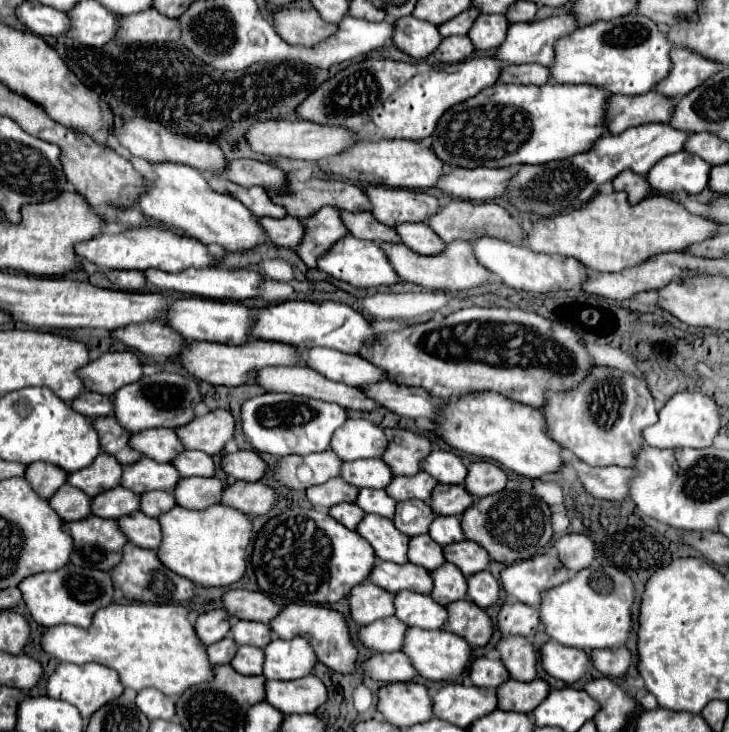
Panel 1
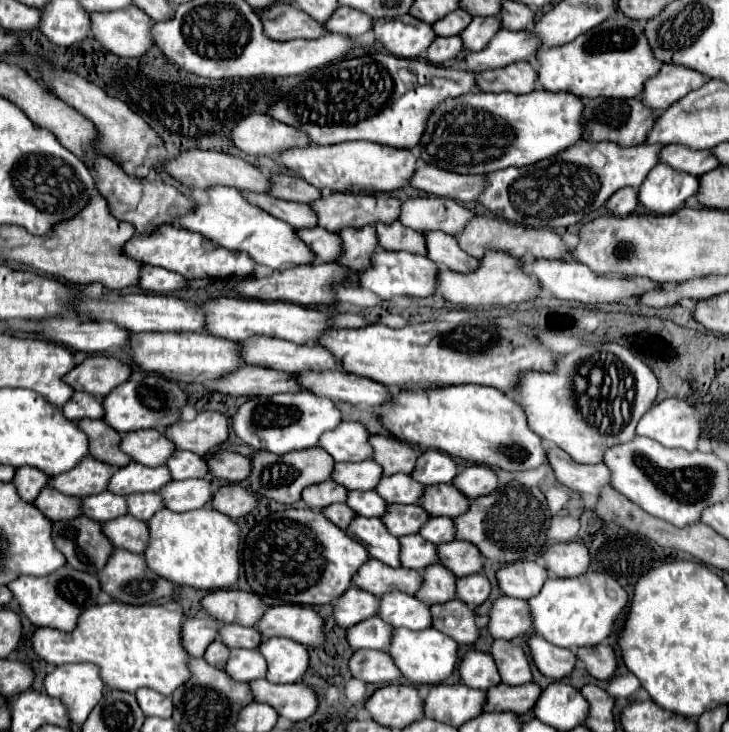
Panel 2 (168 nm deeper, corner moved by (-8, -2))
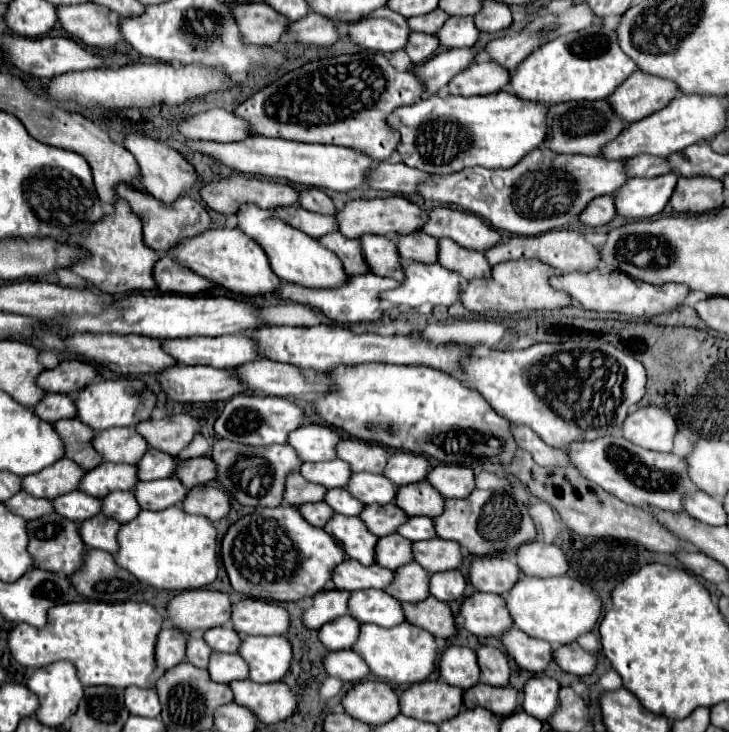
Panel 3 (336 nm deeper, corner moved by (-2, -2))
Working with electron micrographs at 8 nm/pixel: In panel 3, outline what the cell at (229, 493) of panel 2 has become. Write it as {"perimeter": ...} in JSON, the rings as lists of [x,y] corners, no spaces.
{"perimeter":[[[192,487],[182,501],[182,509],[192,515],[202,515],[210,521],[220,521],[230,511],[230,499],[224,495],[224,491],[220,491],[220,487]]]}

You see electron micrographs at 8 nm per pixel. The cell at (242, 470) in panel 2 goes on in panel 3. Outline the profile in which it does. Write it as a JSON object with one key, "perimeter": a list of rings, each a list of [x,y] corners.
{"perimeter":[[[210,457],[178,459],[174,475],[188,489],[194,485],[204,485],[204,483],[212,481],[212,459]]]}

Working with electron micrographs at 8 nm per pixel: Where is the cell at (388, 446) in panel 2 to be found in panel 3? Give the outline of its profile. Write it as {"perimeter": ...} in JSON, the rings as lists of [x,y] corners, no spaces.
{"perimeter":[[[342,439],[336,445],[336,455],[350,465],[352,471],[382,473],[388,461],[388,451],[376,443],[364,443],[358,439]]]}

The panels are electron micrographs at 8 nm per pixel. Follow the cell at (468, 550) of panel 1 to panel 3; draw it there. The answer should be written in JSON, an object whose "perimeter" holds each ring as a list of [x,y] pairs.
{"perimeter":[[[438,537],[412,543],[412,555],[414,555],[414,561],[420,563],[428,573],[458,569],[462,563],[460,545]]]}

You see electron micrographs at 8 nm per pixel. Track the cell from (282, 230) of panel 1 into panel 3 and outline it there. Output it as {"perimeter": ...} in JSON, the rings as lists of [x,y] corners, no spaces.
{"perimeter":[[[332,233],[332,235],[324,235],[324,239],[320,239],[320,243],[340,257],[340,261],[344,263],[344,269],[350,275],[370,273],[370,267],[362,255],[360,239],[348,239],[340,233]]]}

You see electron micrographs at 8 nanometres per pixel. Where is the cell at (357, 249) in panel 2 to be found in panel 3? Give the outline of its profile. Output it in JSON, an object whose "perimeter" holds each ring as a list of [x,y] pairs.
{"perimeter":[[[366,235],[362,241],[364,257],[372,269],[374,275],[380,277],[392,277],[396,281],[404,279],[404,269],[402,269],[402,257],[396,249],[394,239],[386,239],[380,235]]]}

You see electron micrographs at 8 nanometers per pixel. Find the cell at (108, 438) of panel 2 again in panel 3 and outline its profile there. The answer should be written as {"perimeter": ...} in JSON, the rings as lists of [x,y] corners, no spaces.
{"perimeter":[[[60,419],[54,429],[58,431],[60,439],[64,441],[64,449],[66,449],[66,457],[72,459],[74,463],[78,463],[82,469],[92,469],[96,465],[102,463],[100,455],[96,455],[92,443],[94,431],[90,427],[86,427],[84,423],[80,423],[78,419]]]}

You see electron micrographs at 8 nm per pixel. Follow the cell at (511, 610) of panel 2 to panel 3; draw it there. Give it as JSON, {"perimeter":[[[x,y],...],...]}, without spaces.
{"perimeter":[[[474,593],[460,605],[464,629],[476,637],[500,637],[510,625],[512,617],[504,609],[504,599],[492,593]]]}

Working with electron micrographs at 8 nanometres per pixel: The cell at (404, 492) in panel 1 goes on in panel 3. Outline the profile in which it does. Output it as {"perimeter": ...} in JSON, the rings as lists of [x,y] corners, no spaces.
{"perimeter":[[[352,473],[346,483],[346,489],[364,505],[392,503],[398,491],[394,483],[388,483],[388,479],[384,479],[384,475],[368,475],[368,473]]]}

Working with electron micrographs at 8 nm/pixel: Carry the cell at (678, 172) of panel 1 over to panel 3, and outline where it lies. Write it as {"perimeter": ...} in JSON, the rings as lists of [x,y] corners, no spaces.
{"perimeter":[[[674,173],[652,179],[628,179],[614,193],[616,215],[632,221],[650,219],[658,215],[666,207],[676,187],[676,181],[678,177]]]}

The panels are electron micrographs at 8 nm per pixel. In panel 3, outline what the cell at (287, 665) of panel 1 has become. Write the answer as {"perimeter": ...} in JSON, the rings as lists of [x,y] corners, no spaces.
{"perimeter":[[[244,637],[238,653],[248,663],[248,679],[254,683],[280,681],[290,669],[292,647],[286,637]]]}

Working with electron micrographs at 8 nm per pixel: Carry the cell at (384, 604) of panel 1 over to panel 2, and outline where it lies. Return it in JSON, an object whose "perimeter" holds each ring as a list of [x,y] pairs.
{"perimeter":[[[352,585],[336,603],[334,603],[334,617],[340,627],[352,627],[368,617],[378,615],[380,599],[368,591],[358,589]]]}

